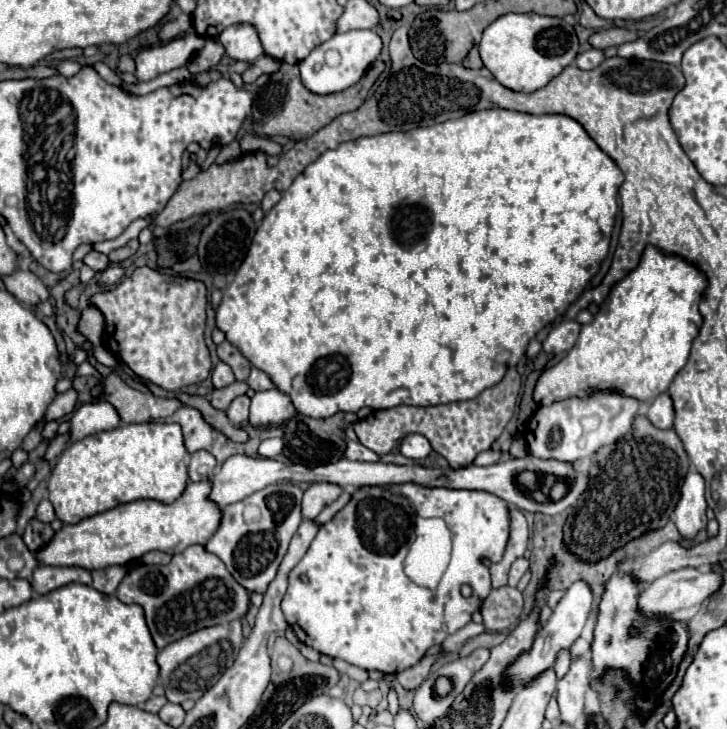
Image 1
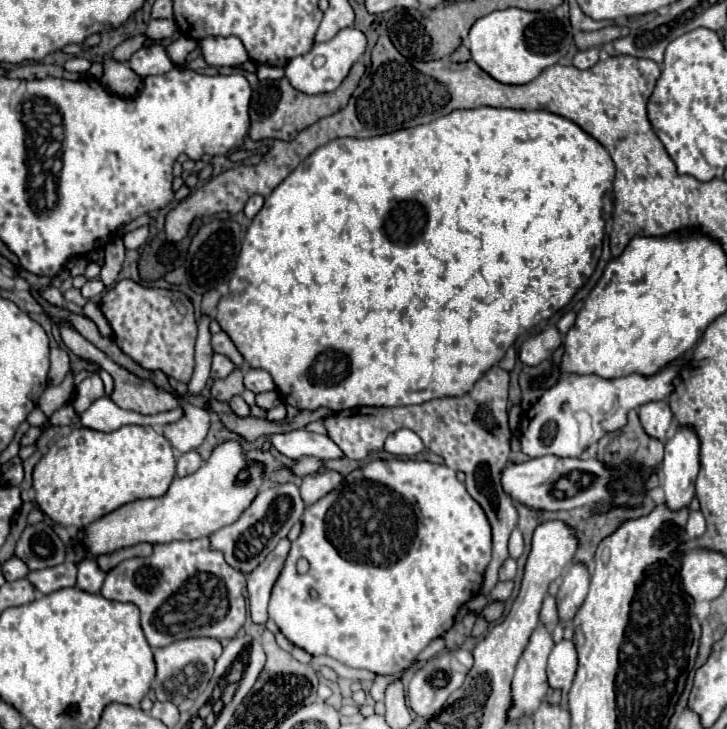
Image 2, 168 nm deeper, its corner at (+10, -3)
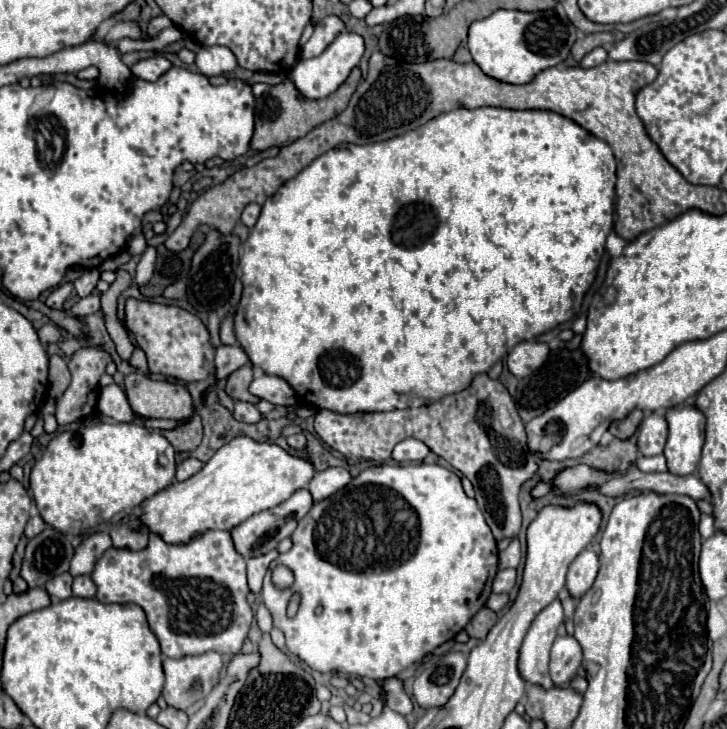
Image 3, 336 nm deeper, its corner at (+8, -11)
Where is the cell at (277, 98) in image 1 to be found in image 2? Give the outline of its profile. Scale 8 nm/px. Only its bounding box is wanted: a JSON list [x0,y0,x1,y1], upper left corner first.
[250,62,364,140]

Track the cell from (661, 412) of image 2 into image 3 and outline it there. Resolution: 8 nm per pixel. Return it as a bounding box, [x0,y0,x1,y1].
[638,412,668,456]

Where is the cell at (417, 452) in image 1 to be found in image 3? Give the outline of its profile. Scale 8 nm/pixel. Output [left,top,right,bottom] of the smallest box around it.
[392,438,430,462]

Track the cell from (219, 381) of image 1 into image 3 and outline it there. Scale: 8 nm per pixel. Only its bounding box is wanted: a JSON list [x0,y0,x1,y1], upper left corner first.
[216,346,248,382]

